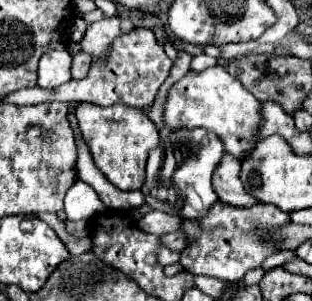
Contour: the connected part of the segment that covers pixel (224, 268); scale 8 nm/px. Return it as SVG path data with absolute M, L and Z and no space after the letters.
M217 201L207 211L207 217L183 219L181 229L187 235L187 247L181 251L179 263L195 275L207 275L223 281L243 281L245 273L263 265L269 255L281 251L269 237L275 229L291 223L289 215L275 205L255 203L251 207L233 207Z

